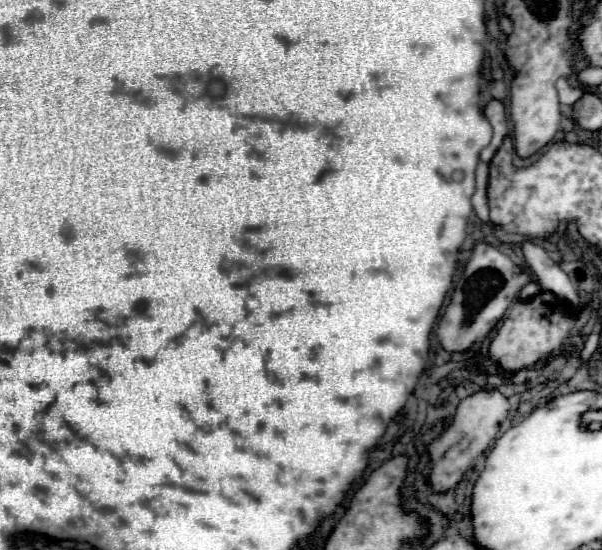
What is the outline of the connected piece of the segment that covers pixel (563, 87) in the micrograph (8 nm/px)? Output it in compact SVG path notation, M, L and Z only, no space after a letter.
M559 78L559 80L557 80L557 92L559 92L559 100L561 100L563 104L573 104L573 102L583 94L583 90L577 88L577 86L571 86L571 84L567 82L567 78Z

